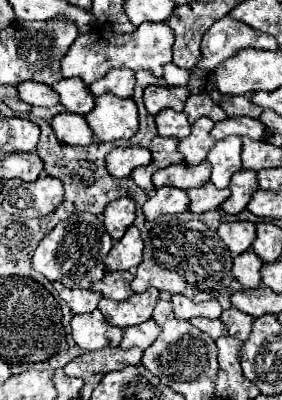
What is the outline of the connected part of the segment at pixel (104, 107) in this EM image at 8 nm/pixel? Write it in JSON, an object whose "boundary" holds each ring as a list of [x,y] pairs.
{"boundary":[[[102,94],[96,98],[94,110],[84,118],[92,128],[96,142],[128,140],[138,132],[138,108],[132,98]]]}

